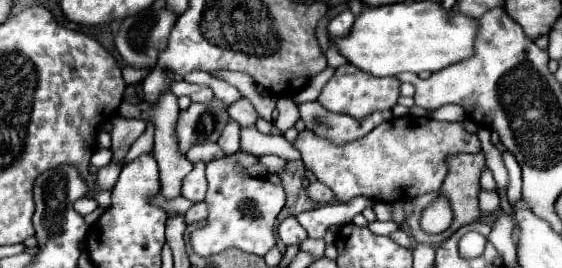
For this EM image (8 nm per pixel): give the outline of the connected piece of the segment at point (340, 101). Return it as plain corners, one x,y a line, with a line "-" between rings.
344,64
344,66
336,68
334,76
322,88
318,102
330,112
362,118
376,110
390,110
396,104
398,96
400,96
400,80
398,78
394,78
394,76
392,78
364,76
364,72
356,72
356,68
352,68
350,64

